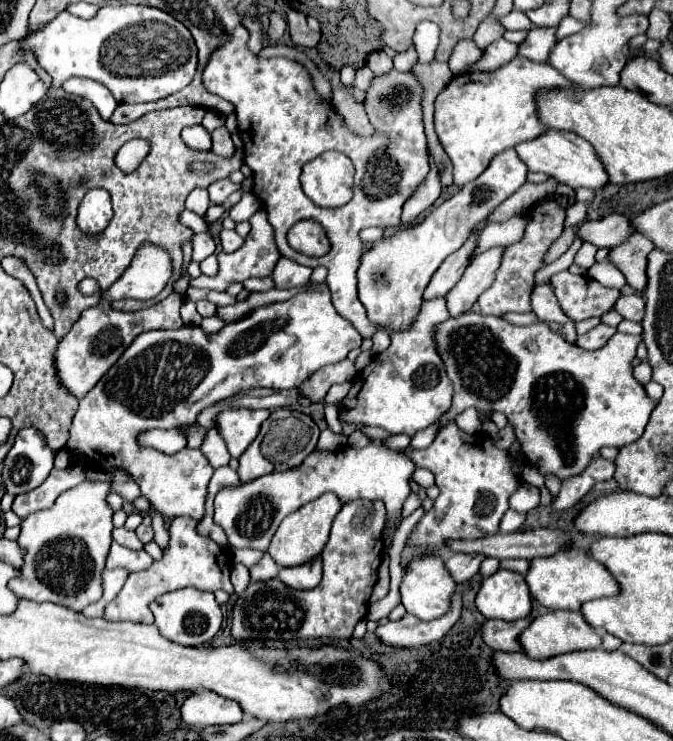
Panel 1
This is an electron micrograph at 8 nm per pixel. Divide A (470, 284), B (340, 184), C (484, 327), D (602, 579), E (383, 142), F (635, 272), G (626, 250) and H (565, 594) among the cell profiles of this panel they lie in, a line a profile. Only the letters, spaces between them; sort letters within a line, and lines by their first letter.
A
B
C
D H
E
F G

